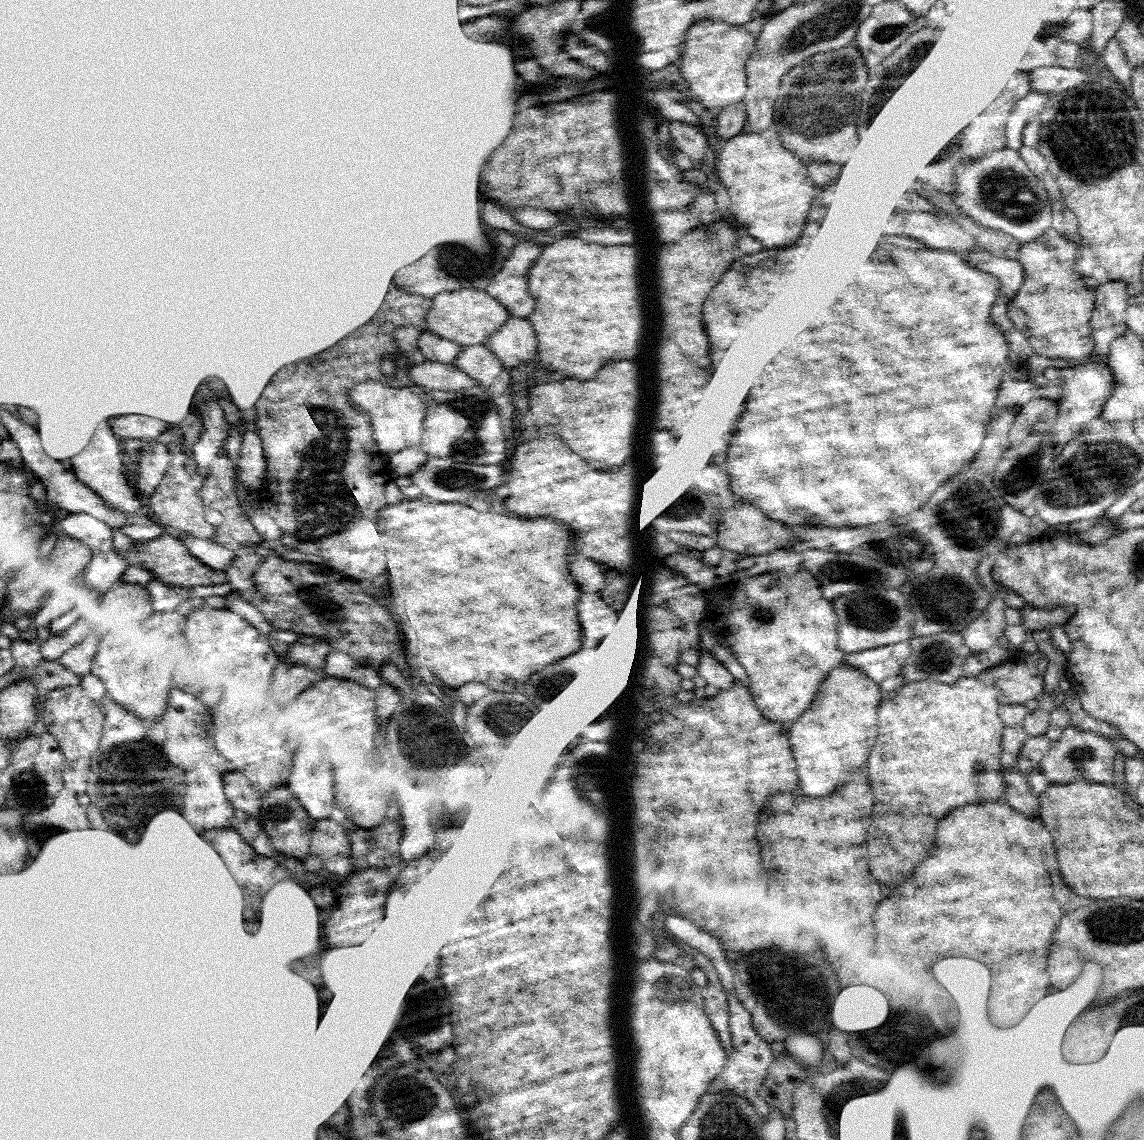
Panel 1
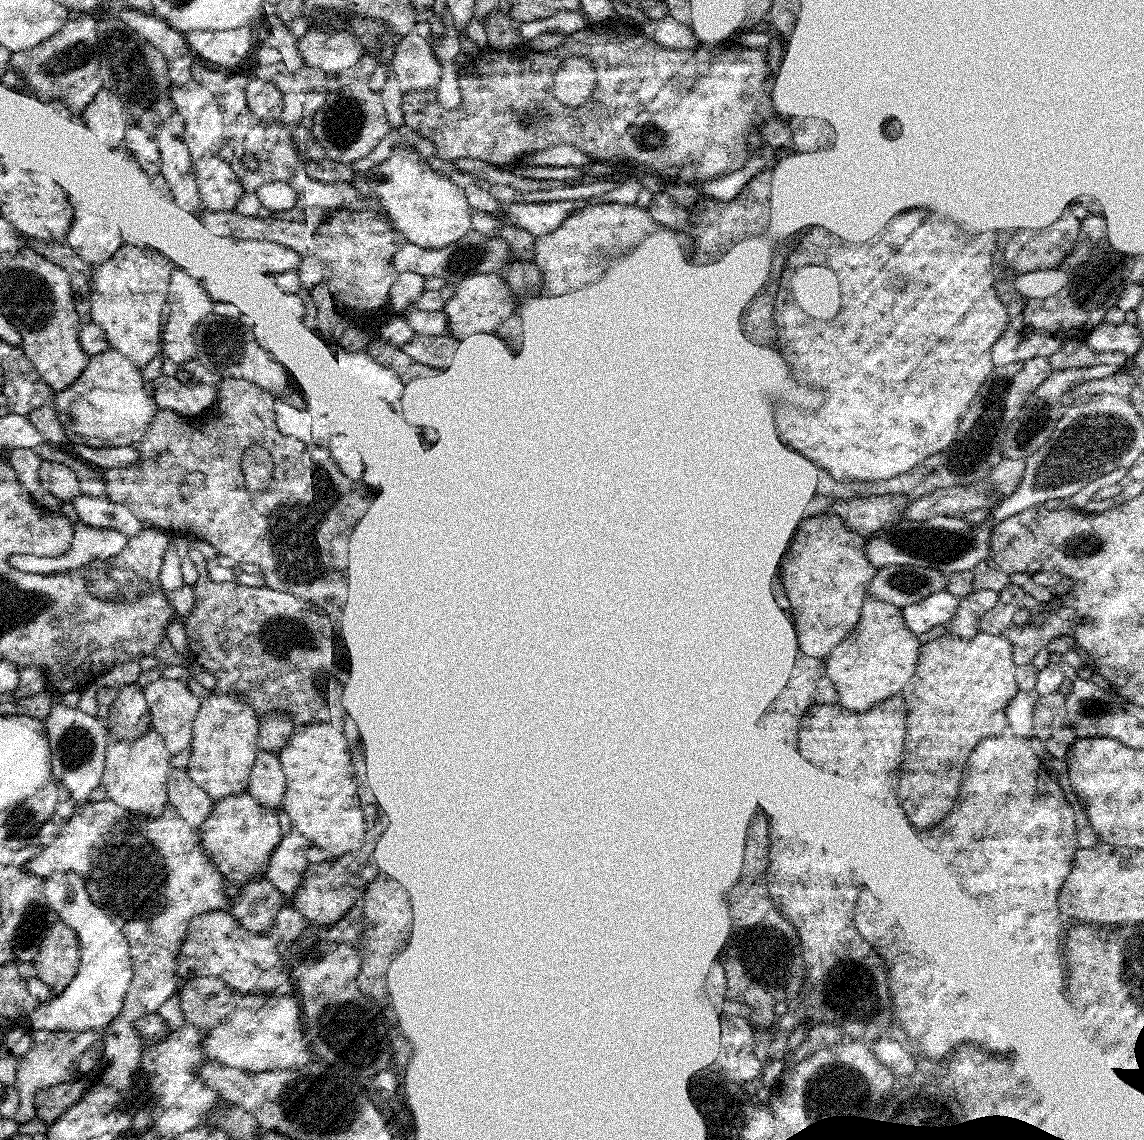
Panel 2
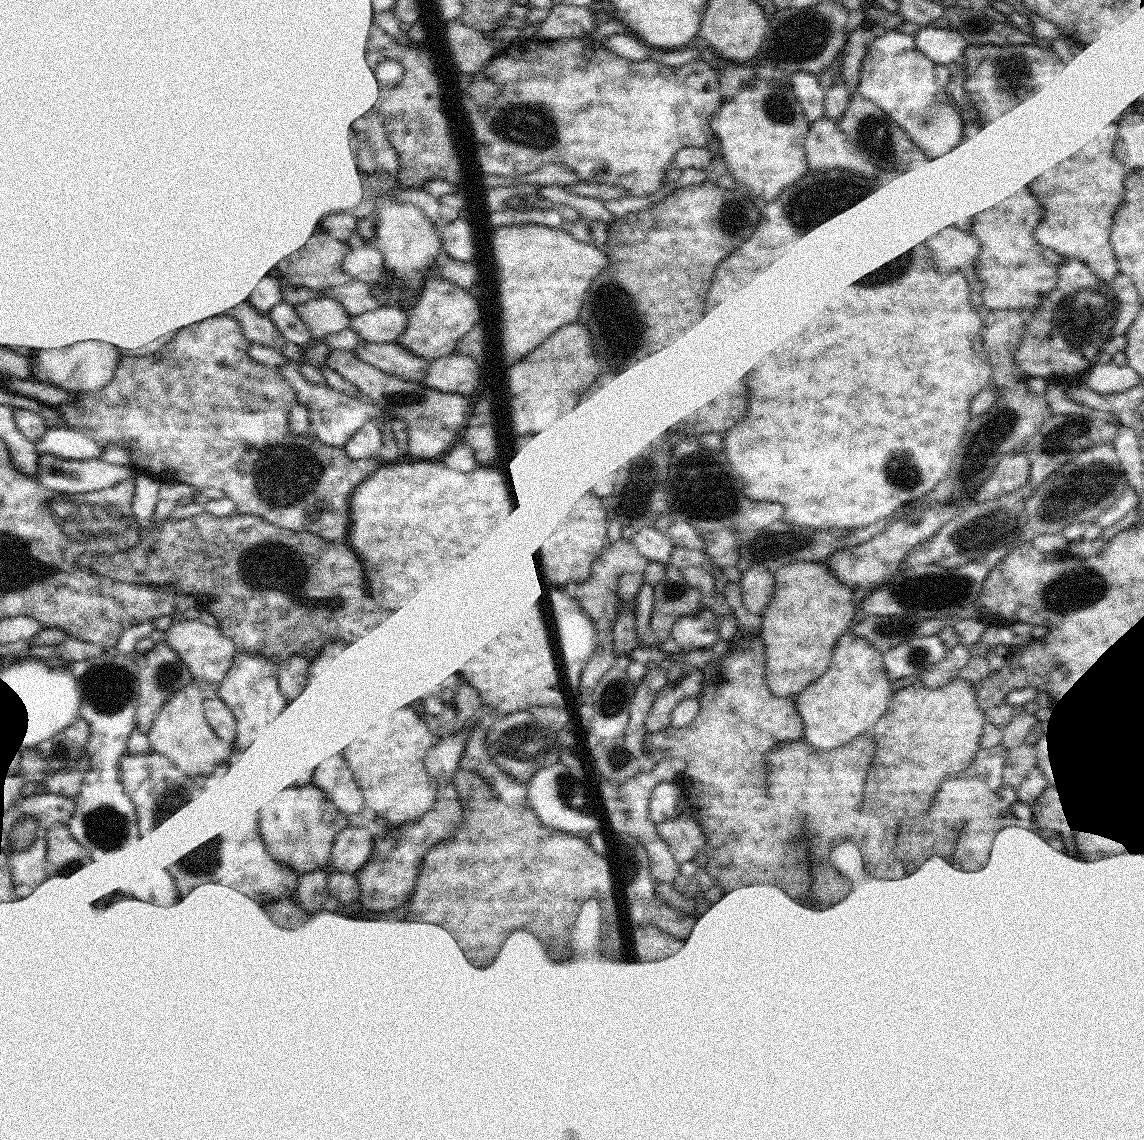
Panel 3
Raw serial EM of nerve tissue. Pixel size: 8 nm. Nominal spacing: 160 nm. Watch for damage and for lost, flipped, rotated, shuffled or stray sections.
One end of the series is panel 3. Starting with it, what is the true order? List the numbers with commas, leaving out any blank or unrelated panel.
3, 2, 1

